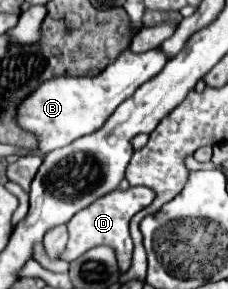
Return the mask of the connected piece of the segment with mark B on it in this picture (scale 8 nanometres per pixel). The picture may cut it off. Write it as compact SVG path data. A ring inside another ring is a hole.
M158 49L138 55L132 51L124 51L112 65L106 67L106 71L96 77L48 79L46 83L42 83L42 87L38 87L38 91L34 91L18 105L18 127L30 131L38 141L38 153L46 155L58 147L72 143L82 135L98 131L102 123L106 123L106 119L114 113L114 109L122 103L120 93L124 93L124 99L128 99L142 83L158 75L158 71L162 71L166 63L166 55L162 55L162 51ZM88 97L92 97L92 101L88 101Z

